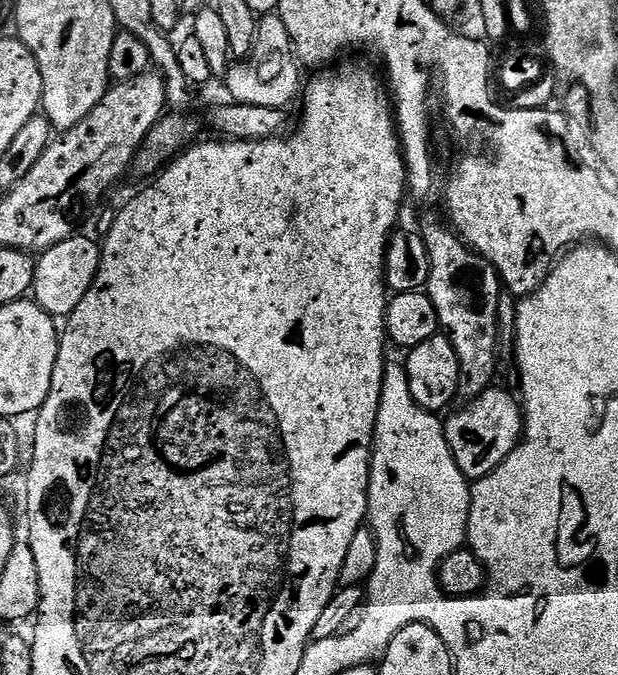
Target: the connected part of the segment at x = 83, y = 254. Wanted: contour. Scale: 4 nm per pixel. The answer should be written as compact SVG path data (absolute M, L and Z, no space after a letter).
M73 234L68 239L58 242L52 248L39 253L36 260L36 273L32 283L31 295L37 304L57 318L67 318L72 311L86 298L90 286L96 281L100 269L101 245L88 236Z

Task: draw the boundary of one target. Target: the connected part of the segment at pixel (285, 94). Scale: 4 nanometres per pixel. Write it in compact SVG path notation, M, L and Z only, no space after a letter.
M279 14L259 17L258 34L254 38L254 50L245 60L233 63L228 69L226 83L228 83L229 97L239 98L249 104L271 104L284 102L280 100L297 99L302 88L300 72L302 65L296 58L296 49L292 46L292 39L286 30L286 22L282 22Z

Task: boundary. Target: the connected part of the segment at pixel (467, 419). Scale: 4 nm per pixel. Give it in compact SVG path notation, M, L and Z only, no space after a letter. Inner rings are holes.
M499 386L487 388L481 396L467 401L460 406L464 408L443 421L454 462L469 482L489 476L520 445L524 434L524 409L521 401L513 396Z

